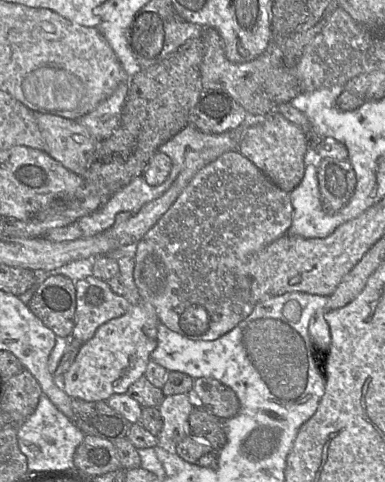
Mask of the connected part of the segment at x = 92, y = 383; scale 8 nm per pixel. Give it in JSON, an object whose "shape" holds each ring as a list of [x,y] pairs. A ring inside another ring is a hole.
{"shape":[[[140,302],[138,305],[131,305],[131,308],[121,317],[112,319],[101,325],[94,336],[80,346],[79,352],[70,366],[64,373],[64,391],[72,399],[84,401],[106,401],[113,394],[124,394],[129,386],[144,375],[150,355],[157,346],[157,333],[160,320],[152,305]]]}

